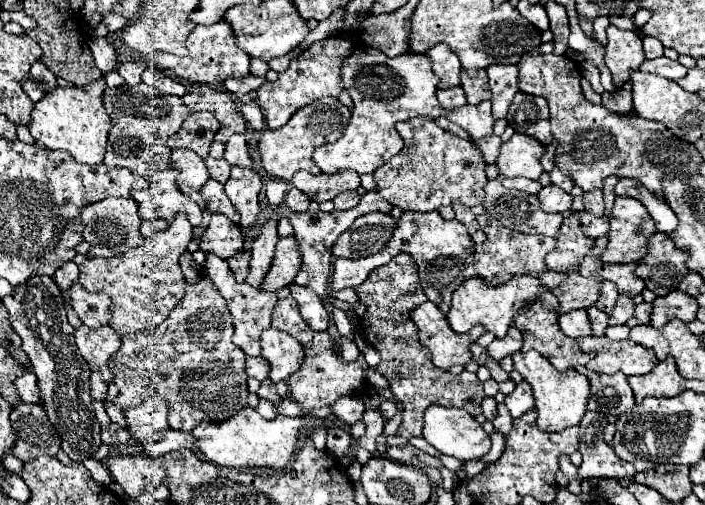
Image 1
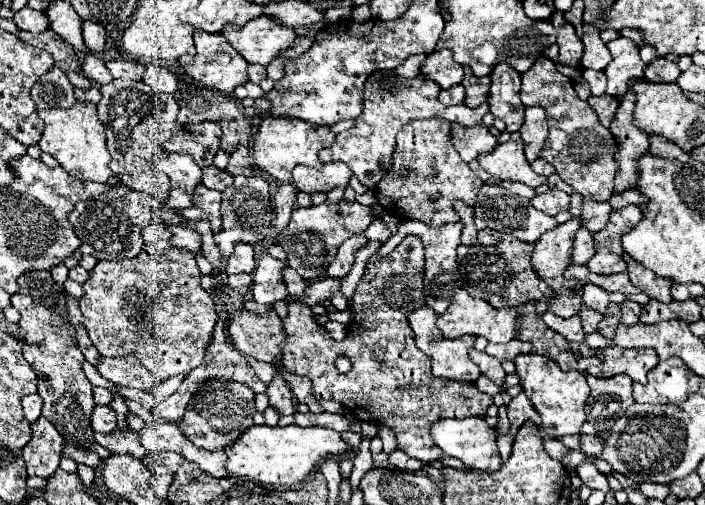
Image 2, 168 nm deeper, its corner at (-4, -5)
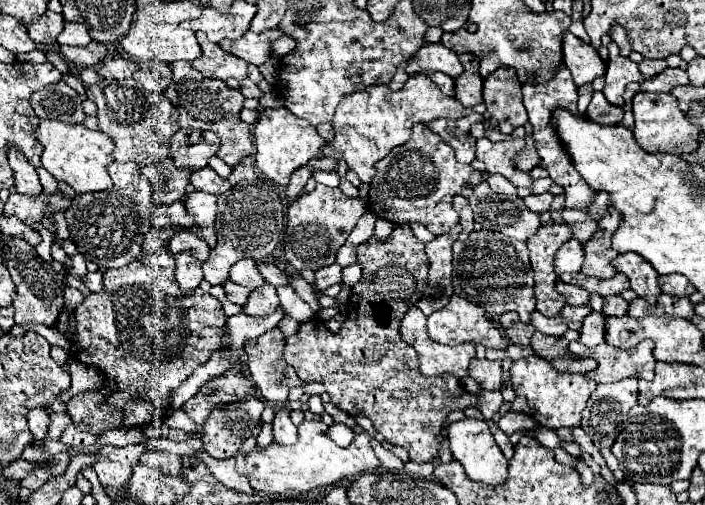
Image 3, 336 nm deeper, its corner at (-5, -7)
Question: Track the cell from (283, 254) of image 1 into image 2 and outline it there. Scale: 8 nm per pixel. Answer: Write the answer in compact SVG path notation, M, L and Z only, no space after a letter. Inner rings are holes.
M264 254L254 272L252 284L252 298L258 304L274 304L288 296L286 284L282 280L282 268L286 266L284 260L276 260L270 254Z

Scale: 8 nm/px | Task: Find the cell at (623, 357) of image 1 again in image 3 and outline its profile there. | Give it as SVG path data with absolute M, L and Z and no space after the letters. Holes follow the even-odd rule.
M645 340L629 350L613 348L609 344L599 344L595 348L581 346L579 342L571 342L569 350L577 358L593 358L599 366L593 372L587 372L591 380L597 384L609 384L619 382L621 378L633 376L643 380L653 380L653 342Z

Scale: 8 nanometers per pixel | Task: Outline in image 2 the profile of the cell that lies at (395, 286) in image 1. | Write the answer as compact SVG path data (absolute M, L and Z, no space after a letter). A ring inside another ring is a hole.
M406 236L388 256L372 256L374 260L370 260L370 262L366 264L366 272L364 272L362 280L358 282L354 296L350 298L350 312L352 312L354 316L352 316L352 322L348 324L348 334L346 334L344 340L336 342L327 332L326 334L322 334L324 331L321 330L322 327L320 324L316 324L316 320L312 320L312 310L310 310L310 306L306 306L306 304L290 304L290 306L288 306L288 316L282 320L282 324L284 324L284 328L286 328L286 334L288 334L288 340L284 342L284 360L282 360L282 364L284 364L286 370L290 370L290 372L294 372L294 374L300 374L300 376L308 376L308 378L314 382L312 390L314 390L314 398L316 398L316 400L334 400L334 402L340 402L342 408L344 408L348 414L352 414L356 420L362 420L362 422L376 422L376 424L388 426L388 428L396 434L398 448L400 448L402 452L406 452L410 458L416 458L416 460L420 460L420 462L434 462L434 460L438 460L438 458L442 456L442 452L440 452L440 448L436 448L436 444L432 442L430 426L432 426L436 420L442 420L442 418L468 418L468 416L486 414L488 406L492 406L492 396L480 392L480 390L476 388L474 382L456 382L456 380L436 378L436 376L432 374L432 370L430 370L430 362L432 362L432 360L414 344L414 332L412 332L412 328L410 328L410 324L408 324L408 320L406 320L406 312L412 312L412 310L416 310L416 308L420 308L420 306L426 304L426 302L424 302L424 284L422 284L422 280L424 280L424 244L422 244L420 240L414 240L414 238L418 238L418 236ZM338 354L344 354L344 356L350 358L350 362L352 362L352 370L350 370L350 372L340 374L340 372L336 370L334 362L336 362Z

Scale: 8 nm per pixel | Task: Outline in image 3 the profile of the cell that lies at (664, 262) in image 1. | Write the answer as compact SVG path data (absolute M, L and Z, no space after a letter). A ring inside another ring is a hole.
M625 252L613 260L613 266L629 278L631 288L639 298L643 298L645 302L657 302L661 294L659 274L653 270L653 266L649 266L649 262L645 262L639 254Z

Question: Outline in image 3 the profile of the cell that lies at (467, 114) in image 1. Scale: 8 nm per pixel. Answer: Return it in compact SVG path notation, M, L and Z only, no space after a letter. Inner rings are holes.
M425 74L411 76L407 84L401 90L391 90L389 86L369 86L365 90L359 90L357 94L349 94L341 100L341 106L337 106L333 128L335 138L323 148L323 156L331 156L337 160L343 160L349 170L357 172L361 182L371 184L375 176L375 162L385 158L391 148L397 144L405 144L411 138L411 128L417 122L433 122L439 118L465 118L471 112L485 112L485 104L477 104L475 108L461 106L457 98L449 98L437 90L429 82Z

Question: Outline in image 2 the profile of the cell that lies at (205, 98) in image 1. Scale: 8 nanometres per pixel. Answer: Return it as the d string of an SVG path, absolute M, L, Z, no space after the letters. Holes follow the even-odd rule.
M196 88L192 92L186 92L186 90L180 90L176 92L176 102L180 106L180 114L178 114L178 122L182 126L186 124L198 124L198 122L214 122L222 128L222 150L224 152L234 152L240 144L248 146L250 142L250 136L252 136L252 128L250 128L250 122L234 96L228 96L228 94L222 94L222 92L216 92L216 90L210 90L210 88Z

